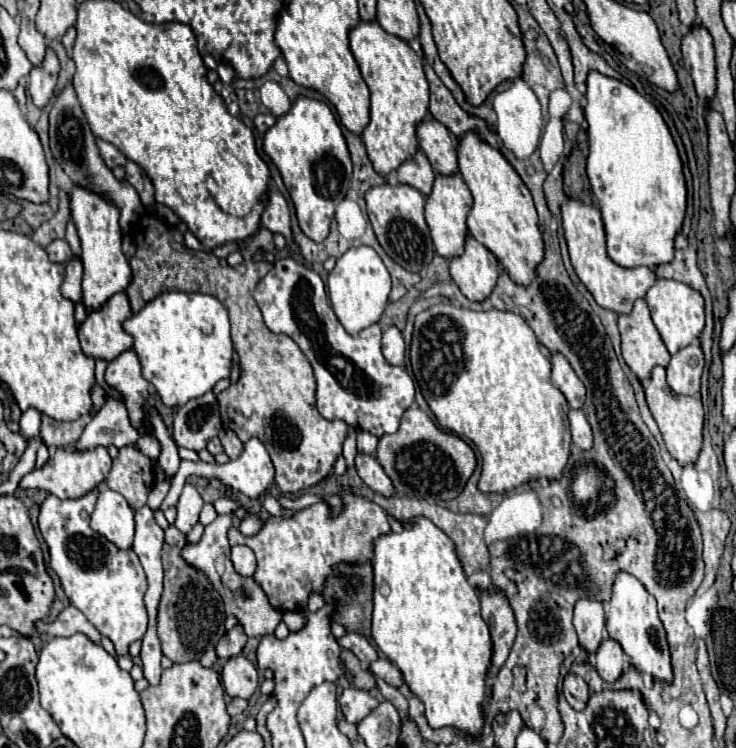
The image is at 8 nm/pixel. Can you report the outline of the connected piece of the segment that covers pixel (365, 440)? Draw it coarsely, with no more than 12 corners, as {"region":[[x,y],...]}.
{"region":[[358,431],[358,451],[374,453],[378,437]]}

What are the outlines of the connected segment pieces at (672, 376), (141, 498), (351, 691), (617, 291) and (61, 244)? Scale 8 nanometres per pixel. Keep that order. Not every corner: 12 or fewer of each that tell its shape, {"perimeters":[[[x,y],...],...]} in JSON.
{"perimeters":[[[694,341],[672,355],[666,381],[698,397],[704,353]],[[122,447],[106,485],[132,509],[146,505],[154,461]],[[344,689],[340,703],[348,723],[360,723],[378,705],[372,693]],[[562,205],[572,267],[596,303],[630,313],[654,285],[648,267],[606,255],[600,209]],[[64,239],[46,247],[50,261],[66,263],[72,257]]]}

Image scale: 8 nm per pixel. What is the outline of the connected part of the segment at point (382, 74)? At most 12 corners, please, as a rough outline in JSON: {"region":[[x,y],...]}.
{"region":[[378,21],[350,29],[370,89],[362,131],[382,175],[418,149],[422,59]]}

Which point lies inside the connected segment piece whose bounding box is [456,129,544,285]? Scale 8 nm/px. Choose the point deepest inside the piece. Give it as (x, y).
(503, 218)

